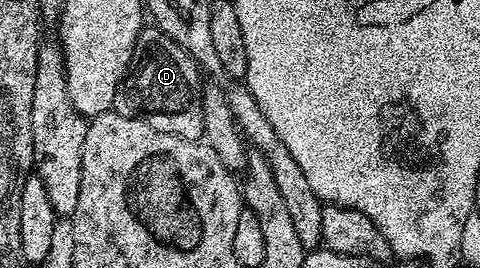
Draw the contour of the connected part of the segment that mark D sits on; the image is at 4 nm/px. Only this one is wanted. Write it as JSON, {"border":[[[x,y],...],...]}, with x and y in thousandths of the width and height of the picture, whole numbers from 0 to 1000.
{"border":[[[304,97],[283,142],[271,254],[242,336],[235,414],[267,440],[298,448],[342,500],[367,500],[385,522],[421,522],[423,310],[425,284],[413,235],[327,97]]]}

